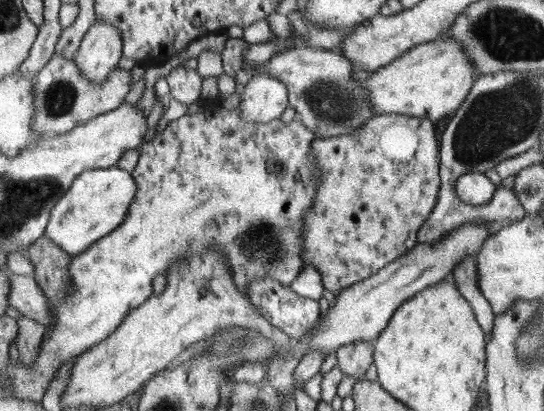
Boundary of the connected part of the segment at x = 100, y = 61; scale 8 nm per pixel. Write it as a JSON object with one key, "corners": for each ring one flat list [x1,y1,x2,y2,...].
{"corners":[[96,21,83,36,73,62,80,74,100,86,119,64,123,53,121,33,112,25]]}

